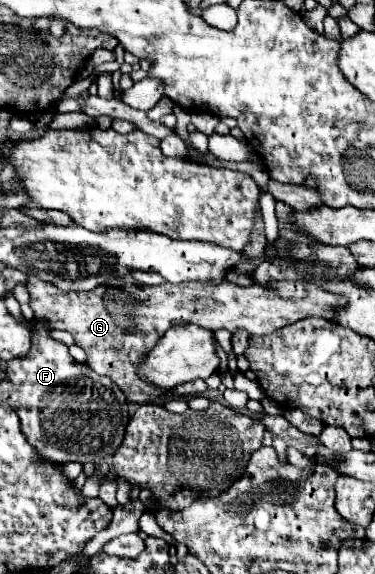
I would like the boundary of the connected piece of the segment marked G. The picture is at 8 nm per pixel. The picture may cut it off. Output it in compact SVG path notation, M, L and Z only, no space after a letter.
M130 275L120 279L110 279L98 285L94 291L62 291L54 283L40 281L38 277L28 277L30 307L34 309L34 319L50 329L68 331L76 345L88 355L86 365L98 375L110 377L126 395L128 403L140 405L150 403L160 397L168 397L170 391L156 391L150 383L138 377L140 363L148 357L148 349L156 345L162 333L172 325L196 323L200 327L228 329L230 333L244 329L252 335L268 335L288 323L304 317L324 317L334 319L334 309L344 307L346 299L342 295L328 293L316 285L304 285L308 295L276 295L272 289L258 285L238 287L230 281L224 283L162 283L156 287L136 283Z

